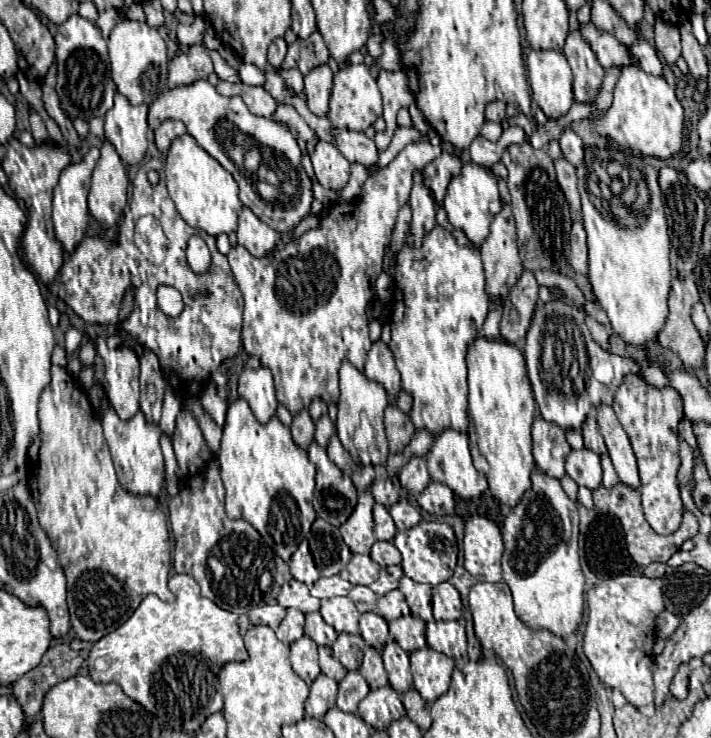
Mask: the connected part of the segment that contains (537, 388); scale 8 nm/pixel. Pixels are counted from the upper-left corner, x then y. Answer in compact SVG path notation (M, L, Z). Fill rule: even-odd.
M562 300L536 306L532 326L526 336L524 354L540 416L564 430L580 430L592 406L600 406L602 400L612 402L614 392L628 372L640 372L648 384L656 388L666 386L666 376L658 364L632 362L600 348L584 324L584 314Z

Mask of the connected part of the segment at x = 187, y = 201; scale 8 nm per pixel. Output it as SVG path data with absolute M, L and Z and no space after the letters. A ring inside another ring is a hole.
M182 134L178 136L170 150L168 150L168 158L166 158L166 186L170 192L170 198L176 204L176 210L180 212L180 216L192 226L192 228L200 228L204 232L208 232L210 236L218 236L222 232L234 232L236 224L238 224L238 212L242 208L242 202L238 198L238 184L232 178L232 174L228 170L224 170L206 150L202 150L196 140L190 134Z

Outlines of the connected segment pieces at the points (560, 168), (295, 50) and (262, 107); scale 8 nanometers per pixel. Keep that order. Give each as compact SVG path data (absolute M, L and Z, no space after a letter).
M564 158L554 160L554 166L556 166L558 184L560 184L566 200L570 202L570 206L574 210L580 210L580 196L578 196L578 190L576 190L576 172L574 172L574 166L568 160L564 160Z
M316 30L312 32L308 38L304 40L296 40L290 48L288 48L288 54L284 58L284 64L282 68L300 68L302 74L308 74L310 70L314 70L316 66L322 66L328 62L328 46L322 38L322 34Z
M219 80L217 91L225 96L240 96L252 114L270 118L276 112L276 100L264 92L262 86L246 86L246 84L232 84Z

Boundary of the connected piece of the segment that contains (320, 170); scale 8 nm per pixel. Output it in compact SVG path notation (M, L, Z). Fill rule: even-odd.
M320 140L310 158L312 158L316 180L324 188L342 190L348 184L350 164L334 144L328 144L328 142Z

